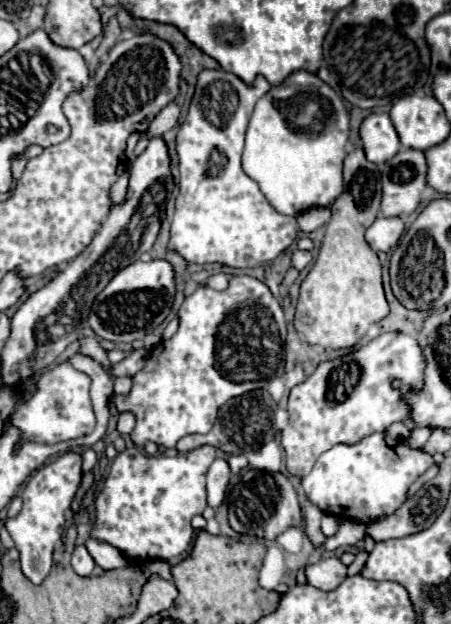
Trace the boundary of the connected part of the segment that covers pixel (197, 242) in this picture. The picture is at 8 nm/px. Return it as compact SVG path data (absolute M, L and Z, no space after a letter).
M204 70L198 76L196 94L192 98L186 120L180 124L176 138L176 150L180 158L180 192L176 198L176 212L170 226L170 248L176 250L190 264L224 264L232 268L254 268L274 260L298 236L296 218L276 212L260 192L258 184L240 166L248 120L254 112L256 102L268 90L270 84L262 76L258 76L252 84L244 84L238 76L224 70Z

